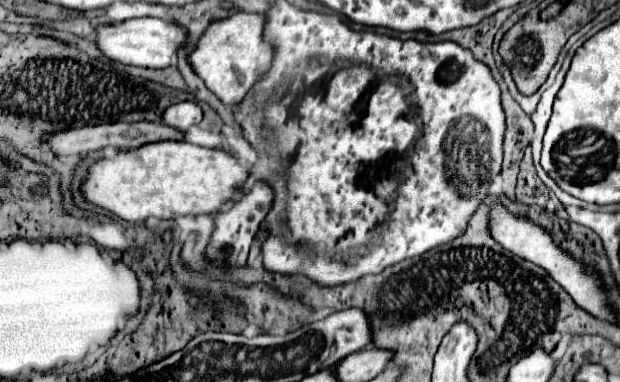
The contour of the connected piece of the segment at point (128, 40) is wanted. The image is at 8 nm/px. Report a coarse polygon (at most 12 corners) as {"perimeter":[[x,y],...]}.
{"perimeter":[[160,18],[98,28],[112,60],[168,68],[186,28]]}

